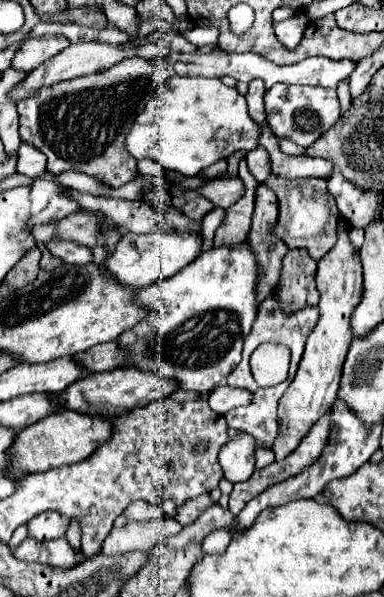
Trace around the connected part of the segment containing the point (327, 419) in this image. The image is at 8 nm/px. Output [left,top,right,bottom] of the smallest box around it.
[230,410,332,516]

